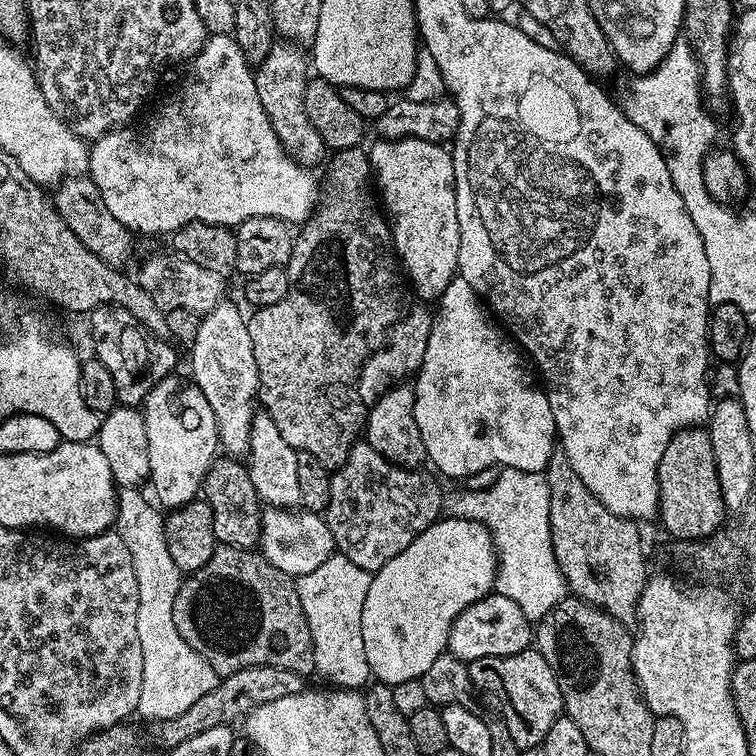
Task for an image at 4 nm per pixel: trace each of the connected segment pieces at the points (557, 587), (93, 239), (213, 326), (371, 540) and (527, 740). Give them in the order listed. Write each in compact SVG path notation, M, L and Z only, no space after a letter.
M500 468L495 473L496 481L480 488L477 492L456 492L446 500L447 511L461 520L473 520L484 524L492 533L496 543L496 582L495 591L501 596L510 598L522 609L522 614L533 622L539 622L543 616L550 614L558 602L565 599L566 585L564 575L554 558L554 546L550 534L550 486L544 472L527 472L513 468Z
M87 175L70 176L67 180L60 181L54 192L54 203L66 226L70 226L74 234L78 234L86 250L98 254L98 258L105 260L111 268L125 267L124 263L132 256L133 233L126 226L122 226L122 222L118 222L114 214L110 214L106 201L102 199L98 186L91 178Z
M225 298L214 306L214 310L203 313L198 326L198 338L190 345L192 352L192 383L206 394L206 402L210 402L210 410L214 410L214 418L220 435L220 448L229 457L244 458L248 454L248 443L250 442L250 426L252 418L258 411L258 393L260 390L260 379L258 378L258 366L254 362L254 345L250 342L250 330L245 313L240 313L236 304L231 304L231 299Z
M356 443L344 465L331 473L330 502L322 513L339 555L375 574L394 554L402 554L418 534L441 519L441 481L431 471L424 471L399 468L382 458L374 446Z
M535 650L506 654L494 658L478 658L468 664L468 673L472 679L473 689L485 692L498 707L498 715L504 719L510 730L510 738L514 738L517 748L539 748L544 743L550 726L564 712L562 690L558 686L558 678Z

